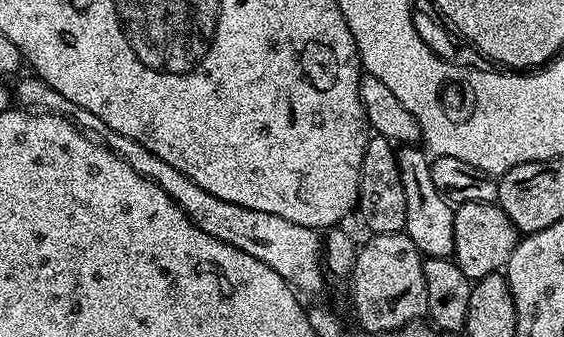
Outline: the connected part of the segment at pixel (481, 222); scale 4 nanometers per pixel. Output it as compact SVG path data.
M464 202L454 211L454 252L453 261L472 280L497 274L505 267L506 261L518 247L518 229L508 220L502 207L492 202Z

